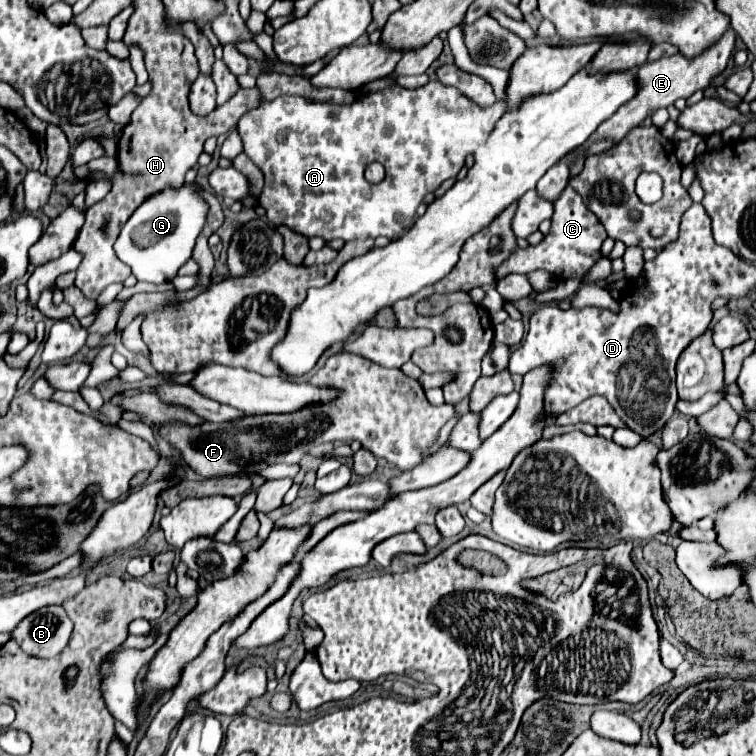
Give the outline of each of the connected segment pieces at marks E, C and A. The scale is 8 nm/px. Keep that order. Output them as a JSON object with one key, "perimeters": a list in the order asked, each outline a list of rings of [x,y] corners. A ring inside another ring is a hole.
{"perimeters":[[[[727,30],[727,34],[723,34],[723,38],[719,38],[719,42],[715,42],[715,46],[709,46],[707,50],[703,50],[703,54],[699,54],[699,58],[683,58],[681,54],[675,54],[675,56],[665,56],[657,62],[641,66],[637,72],[641,90],[637,92],[637,96],[631,98],[629,102],[625,102],[623,106],[619,106],[619,110],[611,118],[607,118],[585,144],[591,144],[601,138],[611,138],[615,142],[621,142],[621,138],[625,138],[631,128],[641,126],[643,120],[649,118],[655,110],[667,108],[679,98],[689,98],[697,90],[705,90],[711,84],[711,80],[727,68],[733,48],[735,48],[735,32]]],[[[567,186],[563,190],[563,194],[555,200],[555,214],[551,216],[551,228],[543,236],[543,242],[539,242],[537,246],[513,250],[513,254],[493,270],[495,280],[499,282],[503,276],[507,276],[511,272],[529,274],[535,270],[547,270],[549,274],[553,274],[559,280],[561,278],[583,280],[587,270],[601,258],[597,254],[599,254],[599,248],[605,238],[607,238],[607,234],[605,234],[603,224],[595,218],[595,214],[591,214],[591,210],[587,210],[583,198],[571,186]]],[[[431,80],[415,90],[393,86],[363,94],[351,106],[313,102],[303,96],[279,96],[245,112],[237,128],[243,138],[243,152],[265,174],[259,206],[265,208],[267,220],[275,228],[287,226],[305,238],[319,236],[323,240],[341,238],[347,242],[377,236],[393,240],[413,224],[423,196],[459,174],[465,158],[487,140],[503,112],[507,112],[507,102],[503,100],[497,100],[495,106],[475,106],[459,90]],[[371,162],[385,166],[385,178],[379,184],[369,184],[363,176],[365,166]]]]}

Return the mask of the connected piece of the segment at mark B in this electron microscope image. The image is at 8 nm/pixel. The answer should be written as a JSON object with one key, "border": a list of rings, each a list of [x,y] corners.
{"border":[[[45,606],[43,610],[35,610],[35,614],[29,614],[27,618],[23,618],[23,622],[19,622],[15,632],[11,632],[11,640],[19,642],[23,652],[27,652],[29,656],[53,658],[61,654],[63,648],[67,646],[71,638],[71,630],[73,630],[73,622],[63,610],[63,606]]]}

